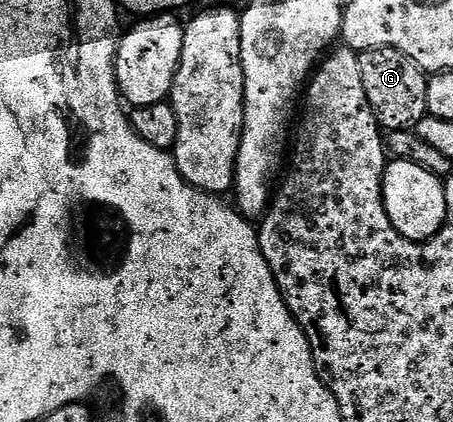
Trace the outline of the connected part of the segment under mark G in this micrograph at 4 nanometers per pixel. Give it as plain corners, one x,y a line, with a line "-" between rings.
363,49
358,53
360,59
360,75
364,78
364,95
368,95
368,103
376,115
379,126
383,130
396,129
413,130
427,116
426,112
426,82
427,74
408,55
395,49

